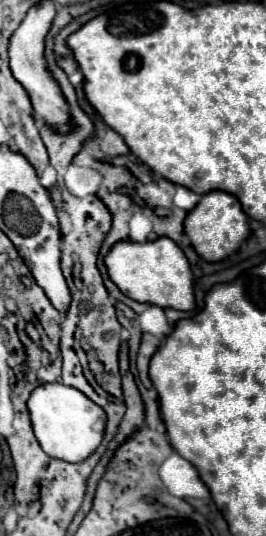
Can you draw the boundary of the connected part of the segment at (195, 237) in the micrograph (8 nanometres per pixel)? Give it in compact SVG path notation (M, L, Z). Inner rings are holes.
M223 191L205 193L203 199L197 203L197 207L187 213L183 225L185 225L185 233L187 233L193 249L197 251L197 255L209 263L229 257L233 251L237 251L241 247L241 243L249 235L247 215L243 213L241 203L233 195L223 193Z

